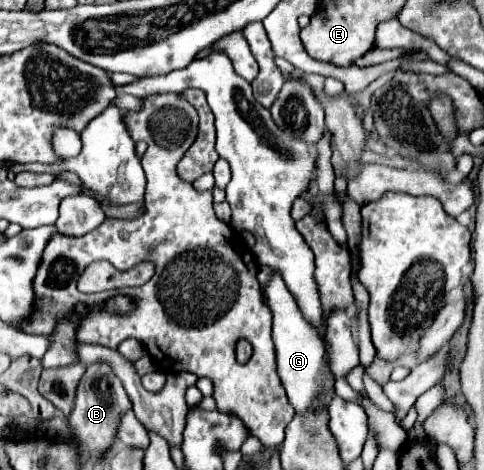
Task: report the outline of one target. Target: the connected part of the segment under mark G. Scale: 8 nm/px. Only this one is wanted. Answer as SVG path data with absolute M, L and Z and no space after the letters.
M278 270L272 272L272 282L264 286L264 298L272 310L272 340L276 346L278 376L284 384L288 400L298 414L312 408L316 410L322 406L320 396L332 392L336 382L336 378L332 378L332 370L324 360L324 340L320 336L320 330L304 318L294 294L286 288Z

